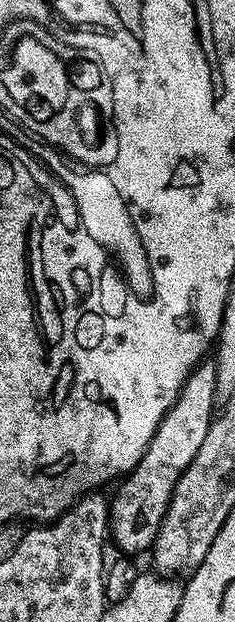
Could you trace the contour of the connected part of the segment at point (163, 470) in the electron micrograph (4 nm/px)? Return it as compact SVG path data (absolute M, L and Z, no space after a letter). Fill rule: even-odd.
M203 360L184 380L178 393L176 404L168 408L168 412L160 420L156 428L156 436L148 444L144 456L140 456L140 464L132 468L117 483L118 491L110 503L109 537L119 546L126 556L139 556L151 549L160 532L160 524L168 512L168 504L172 500L172 492L176 492L176 484L180 476L184 476L184 468L192 464L200 444L208 437L208 428L214 423L216 405L219 401L216 392L216 368L213 361Z

